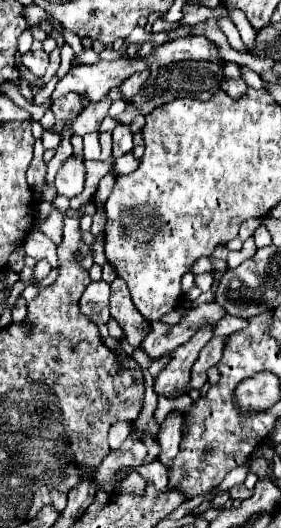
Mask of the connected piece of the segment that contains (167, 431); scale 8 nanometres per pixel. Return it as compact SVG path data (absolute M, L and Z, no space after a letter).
M172 411L164 423L160 425L158 441L162 447L162 453L158 461L168 469L168 463L176 457L176 451L180 451L180 439L182 439L182 415L178 411Z

